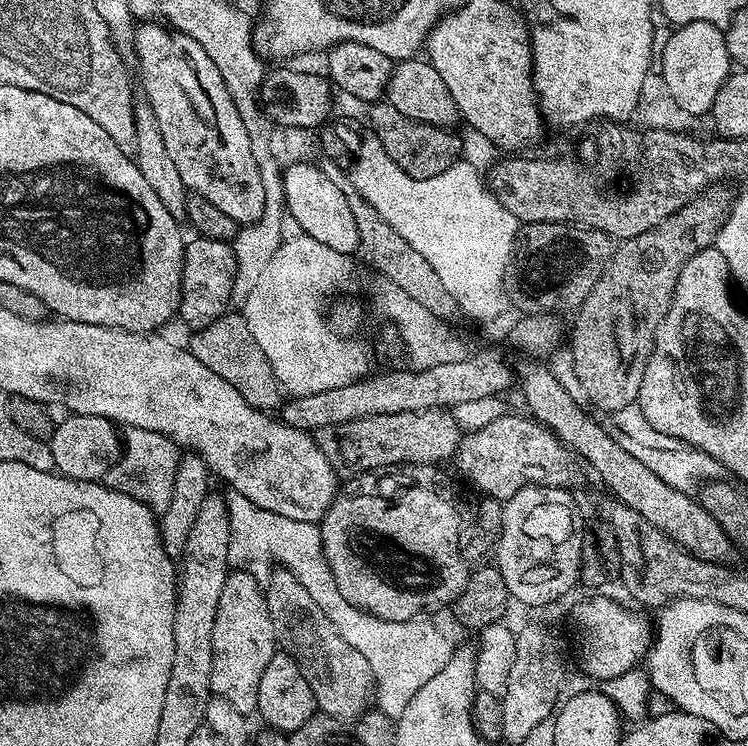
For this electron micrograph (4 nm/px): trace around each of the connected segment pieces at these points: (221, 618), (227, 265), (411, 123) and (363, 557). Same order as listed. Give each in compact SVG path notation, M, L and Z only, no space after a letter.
M229 571L222 586L222 598L218 598L212 649L214 662L210 682L213 693L226 698L226 702L230 702L230 706L234 706L239 712L255 713L258 682L262 682L262 670L266 670L270 658L278 651L278 645L274 634L274 622L267 610L265 589L251 572Z
M199 235L193 239L189 239L184 246L178 316L179 319L184 319L192 330L199 330L210 326L210 322L222 318L229 311L234 290L236 260L235 250L229 242L212 241Z
M376 102L369 108L372 108L368 112L371 135L382 142L382 150L386 150L386 154L390 154L392 161L408 176L416 180L429 180L449 171L461 159L460 140L455 136L455 131L406 118L406 114L398 114L398 110L387 102Z
M402 464L399 465L398 470L393 471L391 475L384 474L381 475L379 471L374 472L364 472L361 476L353 476L347 481L348 484L337 491L336 497L332 500L332 505L326 510L324 517L319 520L318 527L320 529L320 537L322 538L322 550L324 551L324 557L326 562L330 566L330 570L334 574L334 582L338 586L338 590L342 594L342 598L346 598L346 602L350 602L355 608L360 608L363 612L369 612L371 616L377 616L383 620L393 620L394 622L402 622L403 620L415 620L417 618L423 617L425 614L432 614L428 612L436 612L439 608L444 608L447 606L455 605L456 599L462 594L462 590L466 586L468 577L470 575L470 565L467 560L464 559L464 553L460 551L460 541L462 539L462 531L460 532L460 516L456 513L456 504L452 501L452 496L447 492L448 484L444 481L444 476L440 473L441 469L435 464Z

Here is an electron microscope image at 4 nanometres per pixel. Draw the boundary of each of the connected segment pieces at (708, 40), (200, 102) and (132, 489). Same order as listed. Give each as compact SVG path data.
M692 22L679 25L672 32L662 48L661 76L680 108L699 116L705 115L711 111L718 90L732 72L725 31L710 22Z
M144 22L135 29L134 49L140 63L140 78L144 82L146 103L158 118L158 130L162 130L162 142L170 153L170 159L182 174L182 182L189 193L206 198L218 206L219 210L234 220L237 226L255 223L262 217L265 205L265 191L262 190L261 175L250 150L250 137L240 119L238 110L231 100L226 82L218 72L218 67L203 47L185 33L173 31L160 22Z
M124 428L122 451L112 469L105 474L103 483L116 492L132 496L153 512L161 514L170 504L172 483L181 457L177 445L173 444L170 438L154 430Z

